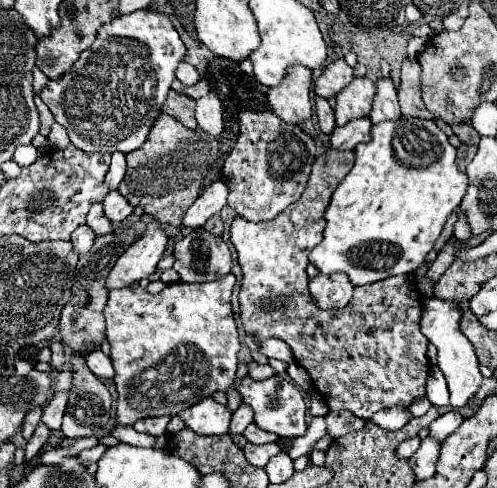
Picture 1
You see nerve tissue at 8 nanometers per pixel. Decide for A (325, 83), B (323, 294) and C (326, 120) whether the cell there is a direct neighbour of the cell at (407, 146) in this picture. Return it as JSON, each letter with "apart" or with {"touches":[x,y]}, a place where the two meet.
{"A":"apart","B":{"touches":[341,273]},"C":"apart"}

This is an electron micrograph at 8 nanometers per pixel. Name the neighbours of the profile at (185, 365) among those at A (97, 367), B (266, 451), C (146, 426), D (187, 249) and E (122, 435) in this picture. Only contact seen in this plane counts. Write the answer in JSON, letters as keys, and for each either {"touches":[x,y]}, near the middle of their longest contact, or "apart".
{"A":{"touches":[113,367]},"B":"apart","C":{"touches":[152,417]},"D":{"touches":[206,281]},"E":{"touches":[123,425]}}

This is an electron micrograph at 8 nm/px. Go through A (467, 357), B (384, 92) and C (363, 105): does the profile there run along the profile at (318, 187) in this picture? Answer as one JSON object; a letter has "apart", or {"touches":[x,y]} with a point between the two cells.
{"A":{"touches":[419,323]},"B":"apart","C":"apart"}

